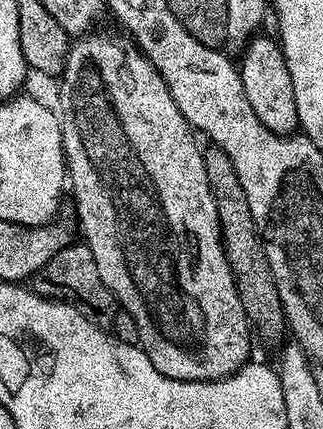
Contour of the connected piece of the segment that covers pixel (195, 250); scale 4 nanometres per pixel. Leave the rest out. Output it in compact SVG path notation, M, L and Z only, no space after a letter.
M87 34L71 44L58 81L60 91L58 105L56 104L56 116L61 127L62 154L66 157L68 189L69 192L70 189L74 192L74 209L78 212L78 225L86 236L83 237L84 243L92 251L92 259L96 259L96 271L100 271L104 287L108 287L115 302L135 319L136 327L139 329L138 345L148 355L152 367L177 381L222 381L225 377L231 377L251 360L252 326L244 315L244 307L240 303L240 295L234 286L234 276L228 267L228 259L222 246L218 212L212 199L212 191L208 187L202 149L194 142L195 134L183 118L182 112L176 107L163 77L141 50L134 47L126 49L110 36L96 34Z

